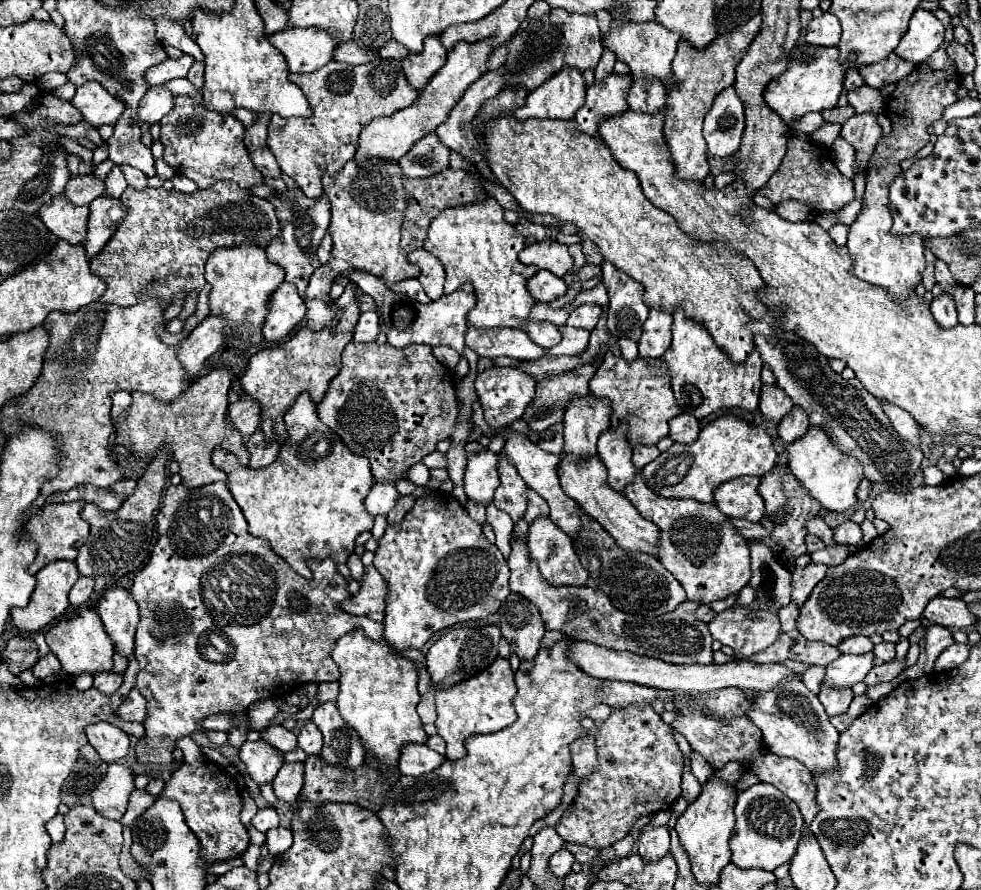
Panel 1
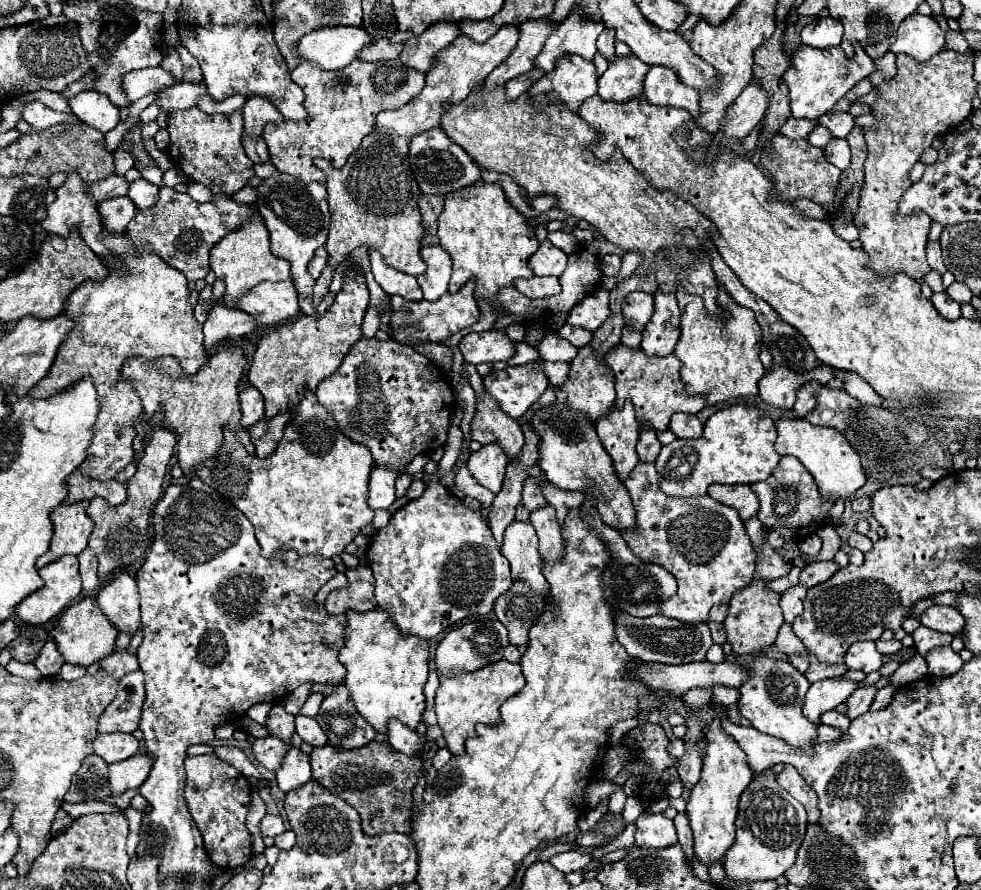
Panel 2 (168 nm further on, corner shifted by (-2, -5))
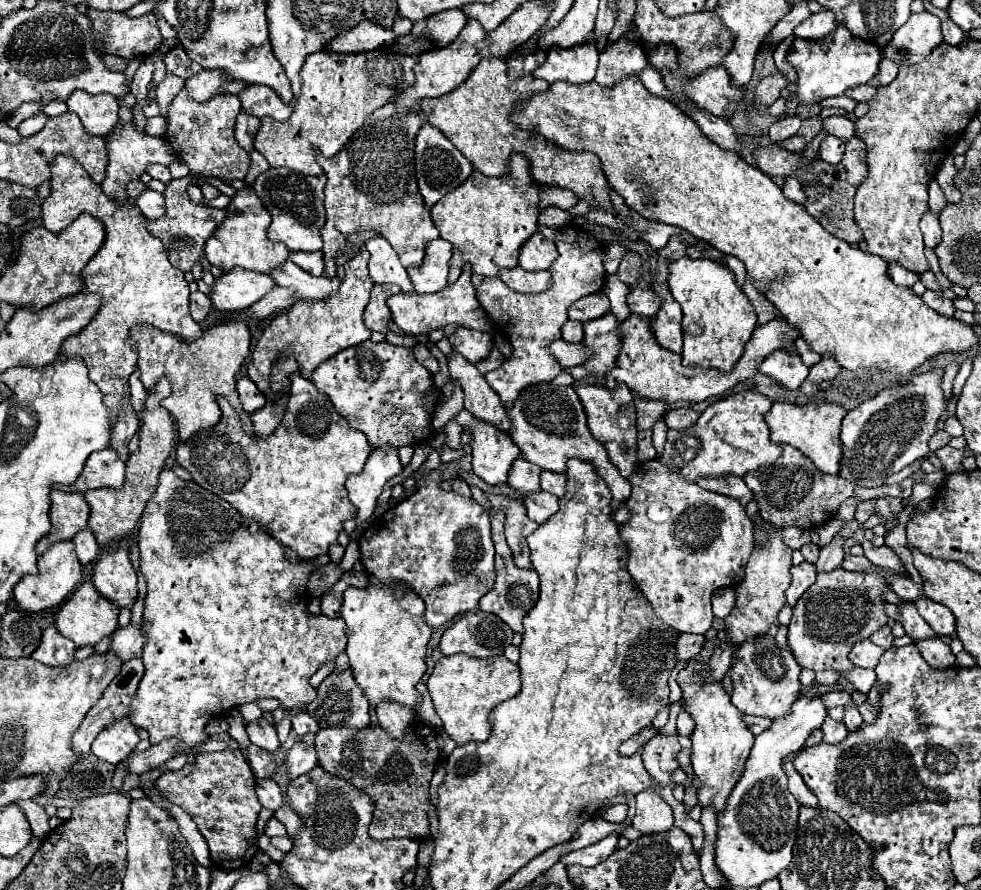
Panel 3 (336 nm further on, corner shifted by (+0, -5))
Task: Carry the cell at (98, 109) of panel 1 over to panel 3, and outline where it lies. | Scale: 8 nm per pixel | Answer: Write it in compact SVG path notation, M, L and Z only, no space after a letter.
M74 91L66 105L80 117L90 135L106 137L118 121L118 99L106 93L90 95L86 91Z

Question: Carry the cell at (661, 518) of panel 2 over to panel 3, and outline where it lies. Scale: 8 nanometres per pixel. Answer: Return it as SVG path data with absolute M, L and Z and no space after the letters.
M652 459L640 463L628 477L632 495L626 501L630 519L620 525L620 537L628 547L628 571L650 601L658 619L680 633L704 635L712 627L710 597L722 587L736 587L742 581L742 571L754 551L754 523L748 519L744 507L726 495L710 493L696 483L682 481L676 473L666 471L666 465Z

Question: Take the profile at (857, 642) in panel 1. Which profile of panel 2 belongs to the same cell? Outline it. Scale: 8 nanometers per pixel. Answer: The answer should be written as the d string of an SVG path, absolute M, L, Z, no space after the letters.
M858 641L848 649L844 663L846 663L848 669L872 673L872 671L878 671L884 665L884 659L878 653L874 641Z

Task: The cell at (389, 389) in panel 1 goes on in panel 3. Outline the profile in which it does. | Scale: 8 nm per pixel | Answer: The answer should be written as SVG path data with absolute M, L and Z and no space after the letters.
M364 341L360 345L354 345L346 351L340 351L332 359L324 361L312 375L312 383L322 391L336 407L336 411L350 423L350 427L362 431L368 437L368 443L372 447L404 447L404 445L420 445L426 443L432 435L432 413L430 407L426 405L428 397L434 397L434 381L432 373L422 367L414 353L410 349L390 345L386 341L374 343L374 341Z

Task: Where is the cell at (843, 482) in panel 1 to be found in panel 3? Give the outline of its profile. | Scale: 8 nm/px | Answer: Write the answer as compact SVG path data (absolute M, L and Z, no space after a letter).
M772 403L772 409L766 413L766 423L770 427L770 439L778 445L792 445L802 455L810 457L818 471L828 475L838 475L840 459L842 459L842 441L838 439L840 423L846 415L846 409L832 403L808 403L808 405L792 405L792 403Z

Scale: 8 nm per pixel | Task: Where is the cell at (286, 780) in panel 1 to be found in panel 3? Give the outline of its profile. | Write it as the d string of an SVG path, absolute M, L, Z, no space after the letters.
M300 741L300 743L296 743L296 745L286 753L284 773L288 775L288 779L296 779L296 777L300 777L300 775L310 773L316 765L318 765L318 759L316 759L314 747L308 747L308 745L304 745L304 743Z

